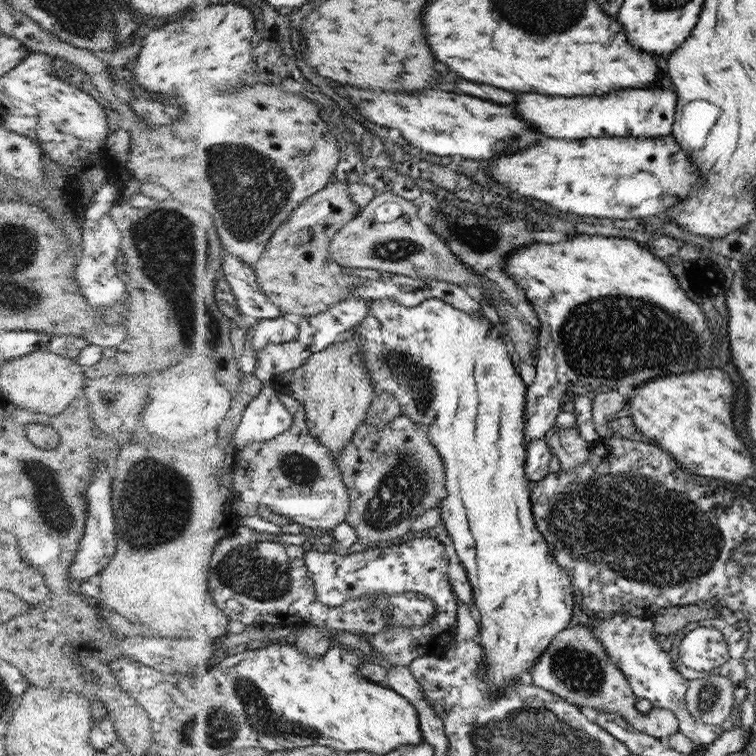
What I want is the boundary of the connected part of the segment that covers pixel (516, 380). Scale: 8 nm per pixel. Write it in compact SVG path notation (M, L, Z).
M440 298L426 300L417 307L404 306L391 299L383 299L381 302L370 303L370 314L361 325L353 330L353 333L359 333L362 339L362 362L366 364L370 378L374 380L374 384L380 392L390 392L401 403L403 414L410 416L412 420L430 426L430 436L432 442L438 446L442 456L444 456L444 466L447 467L447 494L444 497L442 516L443 523L446 527L448 536L454 543L454 548L459 556L460 562L464 564L464 570L470 578L471 585L474 587L474 608L478 614L477 641L484 648L484 667L482 667L482 680L488 686L496 688L496 694L502 694L502 690L510 688L514 682L528 680L529 672L532 666L536 664L536 660L542 656L544 650L551 645L552 638L556 634L562 633L564 628L568 628L568 622L572 618L572 606L574 606L574 588L572 588L572 580L568 578L568 574L564 572L564 568L555 561L551 554L551 547L548 546L547 540L543 533L539 530L538 524L535 522L534 511L532 510L531 488L524 465L527 464L527 444L524 442L524 429L527 428L526 403L528 386L524 384L518 372L518 368L514 365L514 356L510 354L510 342L502 330L501 322L494 317L493 311L487 309L488 303L480 301L482 316L476 318L468 312L458 310L451 304L447 304Z

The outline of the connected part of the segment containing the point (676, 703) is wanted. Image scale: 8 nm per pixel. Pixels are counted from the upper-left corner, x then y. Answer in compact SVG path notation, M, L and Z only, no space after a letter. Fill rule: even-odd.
M618 612L612 614L608 620L594 618L589 626L594 628L594 636L602 642L604 650L608 652L608 658L612 658L612 662L616 662L616 666L627 676L631 689L639 698L650 700L653 706L658 708L675 711L679 717L680 732L699 746L692 755L696 755L698 751L720 737L723 733L720 724L708 725L696 722L696 718L688 712L686 698L691 681L682 676L674 666L671 656L659 645L651 619Z

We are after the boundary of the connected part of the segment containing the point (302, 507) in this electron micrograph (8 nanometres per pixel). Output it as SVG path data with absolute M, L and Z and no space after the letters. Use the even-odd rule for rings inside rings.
M281 394L285 406L294 414L294 425L286 433L269 441L252 442L242 452L240 472L233 476L232 490L238 499L264 504L276 514L304 524L309 532L331 532L348 520L351 494L338 458L311 432L307 408L289 394Z

